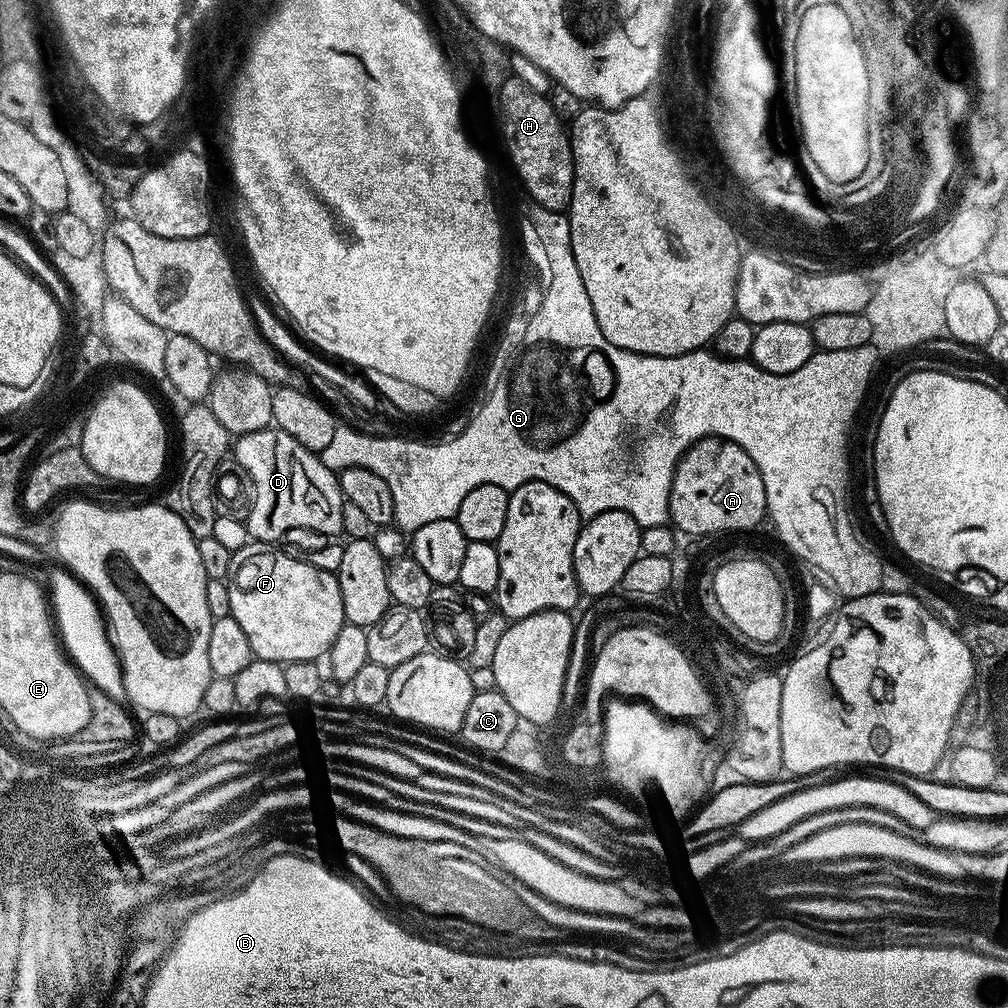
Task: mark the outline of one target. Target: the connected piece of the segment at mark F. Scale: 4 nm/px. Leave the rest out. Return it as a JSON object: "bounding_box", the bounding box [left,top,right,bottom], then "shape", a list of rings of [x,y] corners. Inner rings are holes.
{"bounding_box":[227,542,346,661],"shape":[[[249,542],[244,548],[232,553],[232,575],[227,581],[232,617],[238,626],[242,626],[242,630],[246,630],[255,659],[316,661],[320,655],[329,651],[335,636],[346,623],[339,579],[331,572],[318,570],[307,559],[287,556],[276,548],[279,547]]]}

